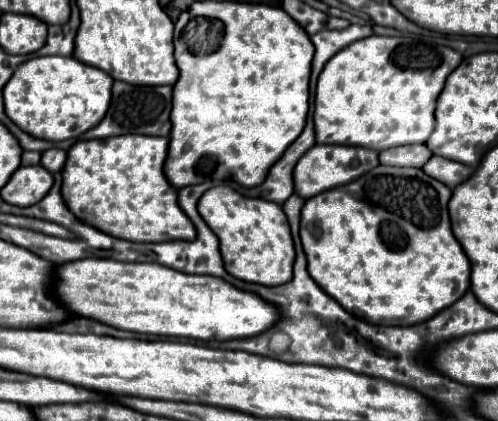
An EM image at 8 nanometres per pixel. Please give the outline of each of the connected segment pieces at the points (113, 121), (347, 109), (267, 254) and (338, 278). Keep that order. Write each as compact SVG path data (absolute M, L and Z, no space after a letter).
M115 82L113 84L113 96L111 106L105 114L105 118L93 128L87 130L81 138L93 140L93 138L111 138L121 134L147 134L147 136L169 136L171 122L171 86L133 86L127 82Z
M369 36L349 44L325 64L313 112L317 144L363 146L381 152L393 146L423 144L429 138L437 96L463 56L449 46L417 46L417 42L419 38L411 36Z
M215 186L199 198L197 208L201 218L219 238L225 270L231 276L263 286L281 286L293 278L295 248L281 206L261 198L245 198L229 186Z
M377 166L373 168L369 174L321 192L313 198L309 198L301 210L301 244L303 250L307 254L307 262L309 262L309 274L311 278L335 300L339 302L345 310L349 310L349 314L353 314L355 318L361 318L369 324L393 324L393 326L411 326L411 324L421 324L429 318L433 318L437 312L445 310L447 306L451 306L453 302L457 302L467 290L469 290L469 260L465 258L465 252L461 250L461 244L457 242L457 238L453 238L451 232L451 222L449 222L449 212L447 212L447 202L451 198L451 190L437 182L435 178L427 176L423 170L417 168L397 168L397 166Z

